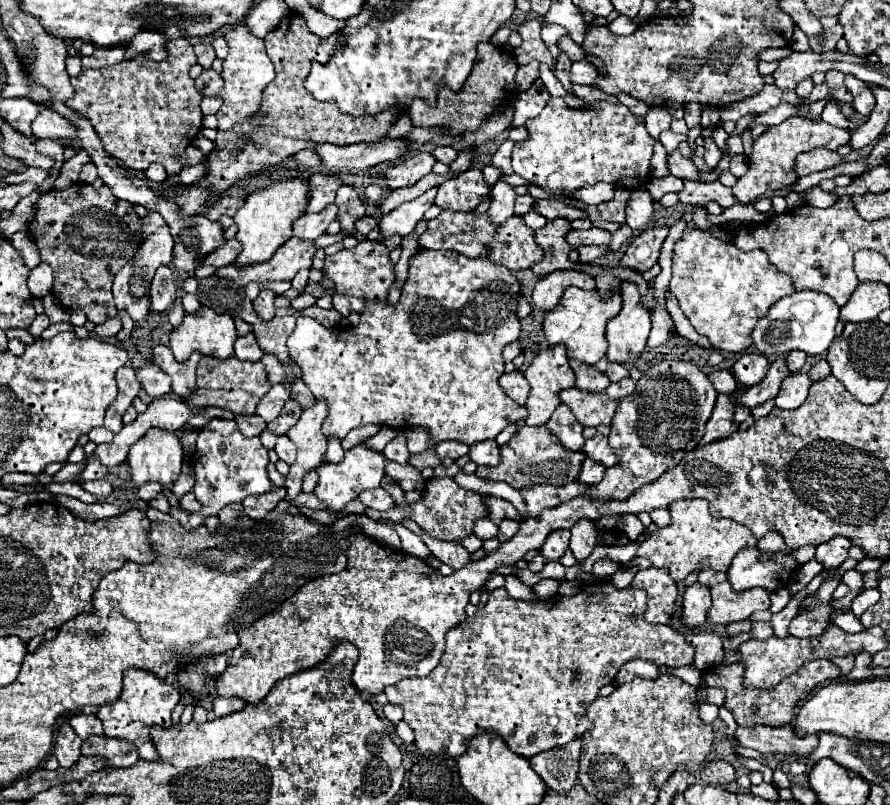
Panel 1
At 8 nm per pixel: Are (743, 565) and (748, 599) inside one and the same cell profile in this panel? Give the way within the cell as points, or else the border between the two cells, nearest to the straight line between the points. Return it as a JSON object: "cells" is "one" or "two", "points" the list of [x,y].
{"cells":"two","points":[[727,580],[729,581],[731,588],[735,590],[735,592],[743,592],[743,590],[752,590],[760,587],[762,589],[770,591]]}

